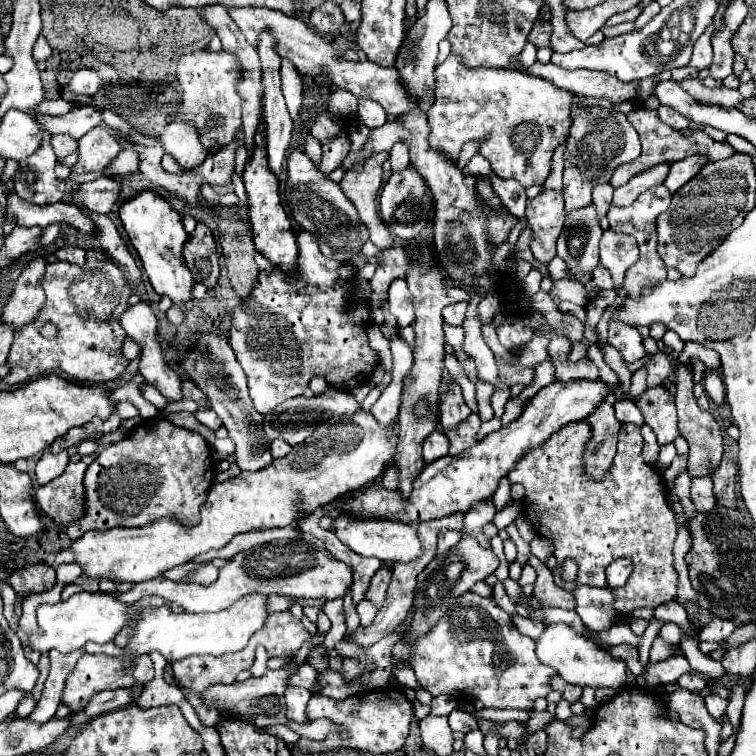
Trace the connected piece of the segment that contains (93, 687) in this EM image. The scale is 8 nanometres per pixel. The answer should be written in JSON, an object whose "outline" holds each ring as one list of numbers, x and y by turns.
{"outline":[[82,653,82,657,78,659,74,671,68,675,66,685,64,685,64,695,62,695,62,703,70,707,72,713,76,713,78,709,82,709,86,705,86,701,98,693,98,691,106,691,106,689,118,689,118,687,132,687,132,685,144,685,154,677,154,669,152,669,152,661,150,655,146,653,146,657,138,657,134,673,122,673,122,659,116,657,108,657,108,655,90,655,90,653]]}

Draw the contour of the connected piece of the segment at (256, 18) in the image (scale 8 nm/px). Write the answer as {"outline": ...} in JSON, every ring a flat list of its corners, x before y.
{"outline":[[234,7,228,9,228,15,236,21,244,37,248,39,250,45,256,47,258,43,258,33,266,27,272,29,274,37,278,37,278,53,280,57,288,57,302,75,314,79,314,81,324,81,328,79,332,85,338,89,346,89,356,97,366,97,378,101,388,115,402,115,410,113,414,107,410,101,406,101,406,93,402,93,402,85,398,85,398,75,394,73,394,67,380,67,374,65,372,61,346,61,330,41,320,37,316,31,312,31,302,19,298,17,286,17,284,13,272,11,272,9,262,9,262,7]]}

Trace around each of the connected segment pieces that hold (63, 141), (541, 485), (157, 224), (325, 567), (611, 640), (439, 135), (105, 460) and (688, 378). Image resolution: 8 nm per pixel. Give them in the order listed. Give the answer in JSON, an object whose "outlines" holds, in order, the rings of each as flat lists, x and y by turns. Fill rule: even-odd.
{"outlines":[[[52,135,50,143,52,143,52,149,54,149,54,153,56,153,58,159,74,153,76,147,78,147,76,141,72,137,68,137,68,135]],[[586,421,568,423,568,425,562,427,558,433,554,433,554,435,552,435,544,445,540,445,538,449,532,449,532,451,530,451,530,453,528,453,528,455,526,455,526,457,516,465,516,467,514,467,514,471,508,473,510,483,522,483,524,489,526,489,526,503,524,503,524,509,528,511,528,513,526,513,526,519,534,525,534,529,536,529,542,537,550,539,552,545,554,545,554,557,558,559,558,567,552,571,552,575,554,575,554,583,556,583,558,587,566,589,566,591,572,591,576,585,606,587,606,575,604,575,604,569,606,569,614,559,618,559,618,557,628,557,628,559,632,561,632,565,634,565,634,571,632,571,632,575,630,575,630,579,628,579,628,583,626,583,624,587,614,589,614,601,616,601,616,603,614,603,614,609,616,609,616,613,630,613,632,609,640,609,640,607,650,607,650,609,654,609,654,607,658,607,660,603,676,601,676,599,678,599,678,571,674,569,674,555,672,555,672,547,674,547,674,541,676,541,674,513,672,513,670,507,666,505,664,479,662,479,662,475,660,475,651,464,646,463,646,461,642,459,642,433,640,433,640,427,634,425,634,423,623,423,621,425,617,453,616,457,614,457,614,463,612,463,612,469,608,471,608,475,606,475,602,481,592,481,592,479,588,479,586,473,584,473,584,467,582,467,582,459,580,459,580,457,582,457,584,443,588,441,588,437,590,437,590,427,588,427],[566,557,572,557,572,559,576,561,576,565,578,565,578,577,576,577,574,581,564,581,564,579,562,579,562,563,566,561]],[[144,191,120,207,120,219,132,245,140,255,140,261,148,273,148,279,154,291,160,297,170,297,174,305,192,303,192,287,196,281,190,269,186,267,186,261,182,255,184,243,188,241,188,233,182,227,180,215,172,211,172,207,156,193]],[[304,539,298,541,270,541,264,545,256,545,252,549,244,549,236,553,224,567,218,571,218,579,210,585,200,583,182,583,182,581,170,581,162,575,136,583,130,591,118,593,118,601,122,603,134,603,142,595,158,595,184,611,202,613,202,611,220,611,230,607,236,599,252,593,260,593,264,597,270,595,286,595,294,599,336,599,344,597,346,589,352,583,350,567,342,561,328,559,320,549,316,549,312,543,306,543]],[[614,623,608,631,602,631,602,633,590,633,586,629,586,637,592,639,594,643,598,643,598,645,622,645,622,643,628,643,632,647,638,647,638,643,640,643,640,637,634,635,626,623]],[[450,53,444,63,436,69,438,75,438,101,428,109,428,125,430,125,430,147,442,151,448,159,458,161,462,145,468,141,480,141,478,153,486,157,494,169,494,173,502,179,516,179,522,187,544,185,550,175,550,161,554,149,564,143,570,131,570,93,554,87,550,81,518,73,512,69,494,69,494,67,468,67,462,63,462,57]],[[160,417,142,419,120,443,102,449,90,463,84,477,86,515,74,521,66,533,70,539,78,539,90,529,138,527,162,517,176,517,184,525,196,525,214,479,212,451,200,433,176,427]],[[678,365,676,369,676,407,678,407,678,429,682,433,682,437,688,441,690,445,690,455,688,455,688,473,690,477,712,477,716,467,720,465,720,459,722,459,722,427,718,425,718,421,706,413,706,411,700,411,694,397,692,397,692,387,694,387,694,381,692,381,692,375,690,371,684,367,684,365]]]}

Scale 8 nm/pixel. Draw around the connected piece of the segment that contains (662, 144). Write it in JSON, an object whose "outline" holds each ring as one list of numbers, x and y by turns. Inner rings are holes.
{"outline":[[644,105,634,107,626,117,628,117,628,121,632,123,632,127,638,131,638,135,642,139,642,153,640,153,638,159,634,159,630,163,622,163,622,165,618,165,614,169,612,179,610,179,612,187,624,185,630,177,634,177,634,175,638,175,638,173,642,173,646,169,652,169,658,163,674,163,674,161,680,161,680,159,690,157,694,153,704,153,704,155,708,155,710,161,718,161,718,159,726,159,726,157,730,157,730,153,734,153,734,149,728,143,718,143,718,141,710,139,706,133,702,133,702,131,692,133,692,137,682,135,680,131,676,131,676,129,668,127,666,123,662,123,660,117,658,117,658,111,646,109]]}

